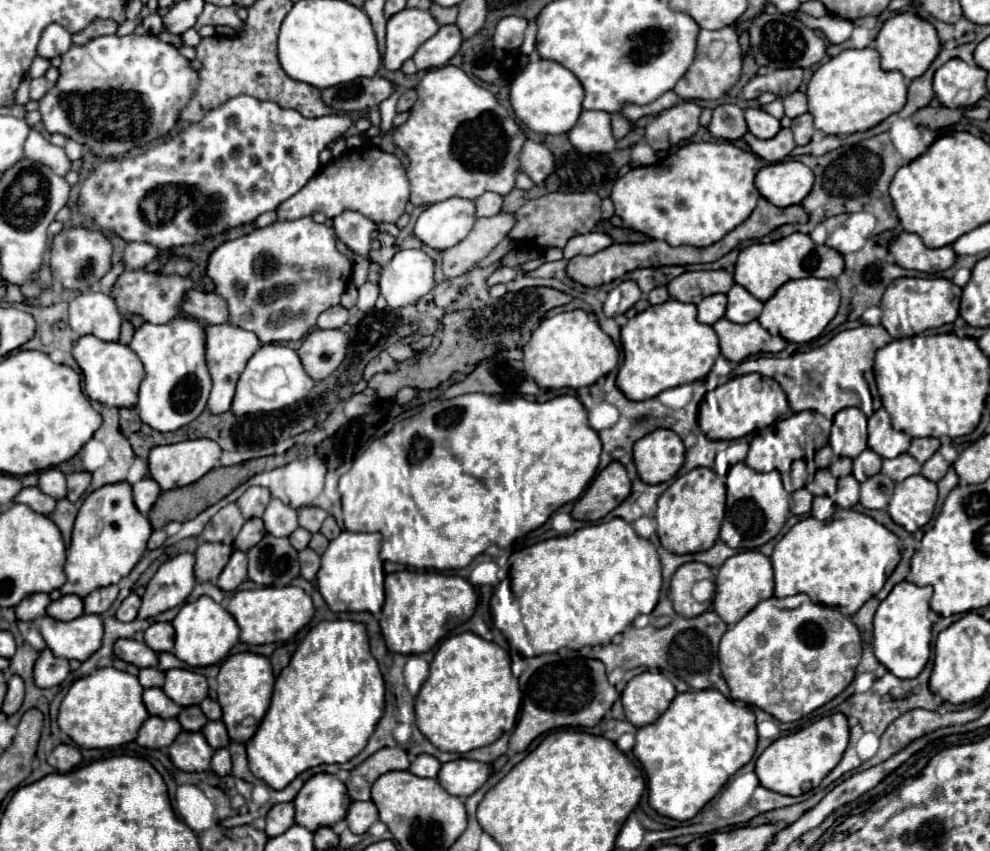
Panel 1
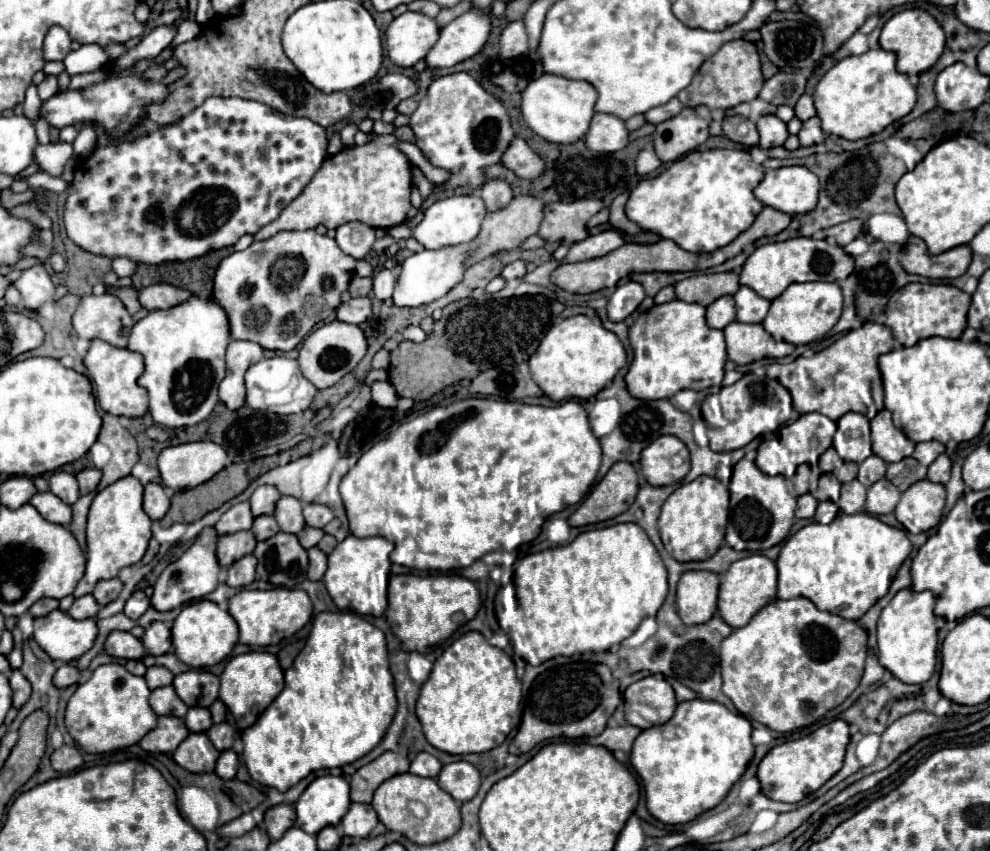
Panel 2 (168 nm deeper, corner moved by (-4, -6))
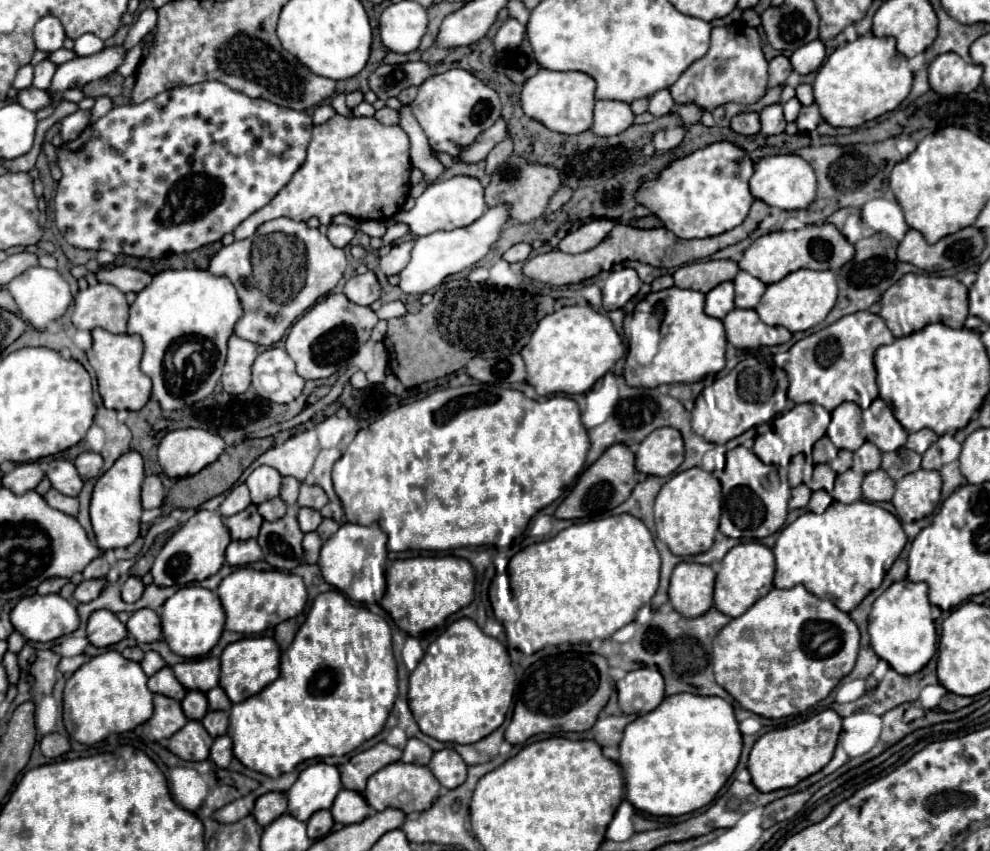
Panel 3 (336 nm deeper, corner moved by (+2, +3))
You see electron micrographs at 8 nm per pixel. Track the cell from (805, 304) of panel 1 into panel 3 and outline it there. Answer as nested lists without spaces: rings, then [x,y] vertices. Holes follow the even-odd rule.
[[[796,270],[782,278],[780,282],[774,282],[766,288],[756,312],[760,320],[768,326],[784,326],[790,332],[804,332],[828,316],[832,306],[836,304],[838,286],[836,276],[830,270],[816,272],[816,270]]]

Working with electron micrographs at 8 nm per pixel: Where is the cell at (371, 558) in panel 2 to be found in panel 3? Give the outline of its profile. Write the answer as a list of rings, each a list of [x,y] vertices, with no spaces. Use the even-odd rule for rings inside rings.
[[[342,524],[340,530],[330,536],[322,550],[318,566],[328,584],[346,594],[350,600],[360,604],[376,604],[386,590],[384,568],[386,568],[386,542],[388,536],[378,526],[360,526],[360,524]]]

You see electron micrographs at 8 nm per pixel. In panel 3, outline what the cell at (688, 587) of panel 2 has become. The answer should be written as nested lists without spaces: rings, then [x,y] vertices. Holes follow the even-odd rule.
[[[682,562],[670,578],[670,604],[686,618],[702,616],[712,606],[714,570],[706,564]]]

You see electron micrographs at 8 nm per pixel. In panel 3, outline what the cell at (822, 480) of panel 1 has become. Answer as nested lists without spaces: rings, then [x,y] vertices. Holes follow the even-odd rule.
[[[816,464],[816,466],[814,466],[814,476],[812,476],[810,489],[832,492],[834,488],[834,478],[836,478],[836,472],[834,472],[828,464]]]

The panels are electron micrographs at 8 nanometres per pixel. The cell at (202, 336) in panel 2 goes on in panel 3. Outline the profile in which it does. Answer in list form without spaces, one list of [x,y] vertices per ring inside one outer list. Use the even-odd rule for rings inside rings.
[[[166,270],[152,278],[152,284],[138,292],[136,302],[130,306],[128,334],[140,334],[144,342],[142,372],[152,380],[152,398],[158,400],[162,410],[182,410],[190,404],[212,394],[220,380],[222,366],[226,360],[226,342],[234,332],[236,320],[242,316],[242,306],[238,302],[236,290],[228,278],[216,278],[208,270]],[[188,336],[208,338],[216,346],[216,360],[204,368],[204,374],[196,380],[186,380],[178,368],[166,362],[166,352],[170,346]]]

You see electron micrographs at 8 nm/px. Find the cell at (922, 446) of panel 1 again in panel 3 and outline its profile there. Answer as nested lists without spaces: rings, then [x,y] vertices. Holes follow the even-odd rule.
[[[918,430],[918,432],[912,432],[908,436],[908,442],[906,442],[906,448],[918,452],[918,454],[924,454],[934,442],[938,440],[938,436],[930,430]]]

